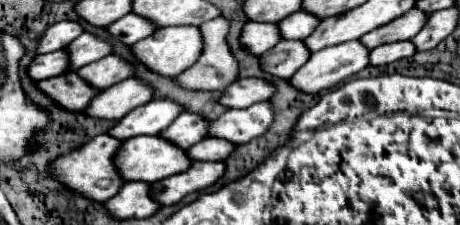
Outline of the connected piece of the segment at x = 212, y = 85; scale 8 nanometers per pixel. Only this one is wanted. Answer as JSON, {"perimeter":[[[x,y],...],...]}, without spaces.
{"perimeter":[[[219,16],[215,20],[209,20],[207,24],[201,24],[199,30],[203,36],[203,56],[199,56],[199,60],[191,68],[175,76],[173,82],[183,90],[221,90],[223,92],[229,84],[237,80],[237,62],[225,42],[229,32],[229,22],[223,16]]]}

